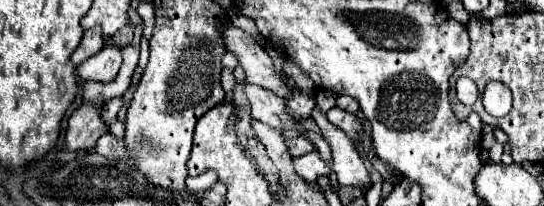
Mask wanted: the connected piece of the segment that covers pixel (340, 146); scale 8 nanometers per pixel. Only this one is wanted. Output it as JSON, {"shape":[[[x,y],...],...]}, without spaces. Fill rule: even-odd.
{"shape":[[[315,105],[311,117],[315,119],[315,123],[321,129],[321,135],[327,139],[327,143],[331,145],[333,151],[333,171],[337,173],[337,181],[341,187],[359,187],[359,189],[371,189],[373,187],[373,179],[369,175],[369,171],[365,169],[361,157],[357,155],[357,149],[353,145],[353,141],[347,137],[345,131],[341,131],[339,127],[331,125],[325,117],[325,113],[321,113],[321,109]]]}

